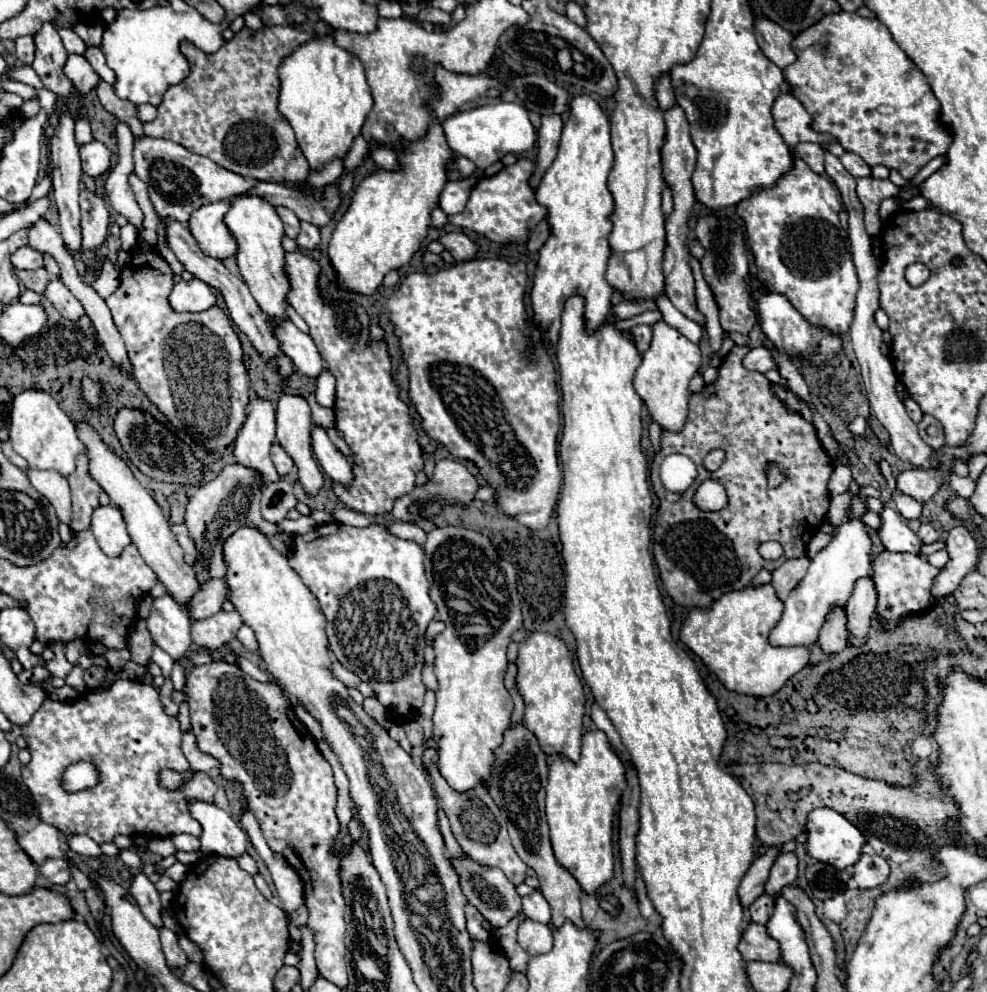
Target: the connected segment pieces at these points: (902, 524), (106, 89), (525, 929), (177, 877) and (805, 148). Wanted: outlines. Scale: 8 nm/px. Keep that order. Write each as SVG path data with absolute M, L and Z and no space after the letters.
M883 507L879 517L881 517L881 527L877 529L877 535L887 551L919 553L921 549L919 537L907 527L907 521L897 511Z
M99 79L99 83L97 83L95 91L97 91L97 95L99 95L101 105L103 105L109 113L113 113L115 117L123 119L123 121L129 125L129 129L131 129L131 133L133 133L135 141L139 141L139 139L141 139L141 135L143 135L143 125L141 125L141 121L135 117L137 107L135 107L133 103L129 103L129 101L119 99L119 97L113 93L111 85L109 85L109 83L105 83L103 79Z
M525 919L519 925L517 931L517 943L529 953L529 955L539 955L539 953L547 953L553 947L553 933L549 925L543 923L535 923Z
M175 863L175 865L171 865L169 869L165 869L165 875L171 877L175 883L183 883L183 879L187 877L187 871L189 871L187 865L183 865L183 863Z
M799 143L793 153L799 155L815 173L823 173L823 149L817 143Z

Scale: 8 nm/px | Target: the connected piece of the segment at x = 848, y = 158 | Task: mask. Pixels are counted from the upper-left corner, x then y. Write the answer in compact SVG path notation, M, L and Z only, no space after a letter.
M843 153L839 161L855 179L871 176L871 167L867 167L867 163L863 163L863 159L859 159L859 155L855 153Z

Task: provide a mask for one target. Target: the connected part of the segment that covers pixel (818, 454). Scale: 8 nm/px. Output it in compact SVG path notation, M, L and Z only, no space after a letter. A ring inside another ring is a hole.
M733 347L731 353L723 359L719 367L719 379L711 385L707 385L701 393L693 393L689 399L689 417L685 427L679 433L665 431L661 435L661 455L651 467L651 483L661 499L657 525L653 533L653 553L655 563L659 567L659 577L663 581L663 589L671 595L671 599L689 609L709 609L723 593L729 591L741 591L749 585L749 581L755 577L757 571L767 569L773 571L779 565L783 565L787 559L797 559L807 555L807 543L815 533L815 527L821 527L825 521L825 513L829 511L829 477L833 473L833 461L825 453L815 427L809 425L799 413L791 413L783 407L783 403L771 393L771 383L757 371L747 371L741 365L743 355L749 351L749 347ZM723 449L725 459L717 471L707 471L703 467L703 459L709 451ZM671 453L687 455L693 463L697 463L697 479L695 483L681 495L677 503L669 503L663 495L663 485L659 479L659 461ZM767 461L783 463L787 481L781 483L775 489L769 489L767 479L763 475L763 465ZM715 479L727 489L729 505L721 511L703 513L691 503L691 497L701 481ZM763 541L779 541L785 549L783 557L777 561L767 561L761 555L757 555L757 547Z

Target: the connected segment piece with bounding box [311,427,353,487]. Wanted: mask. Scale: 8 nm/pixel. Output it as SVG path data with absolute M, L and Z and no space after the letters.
M315 427L311 433L311 445L313 455L319 463L319 467L325 471L325 475L335 483L349 487L353 483L353 469L349 461L343 457L343 453L331 443L327 433L321 427Z

